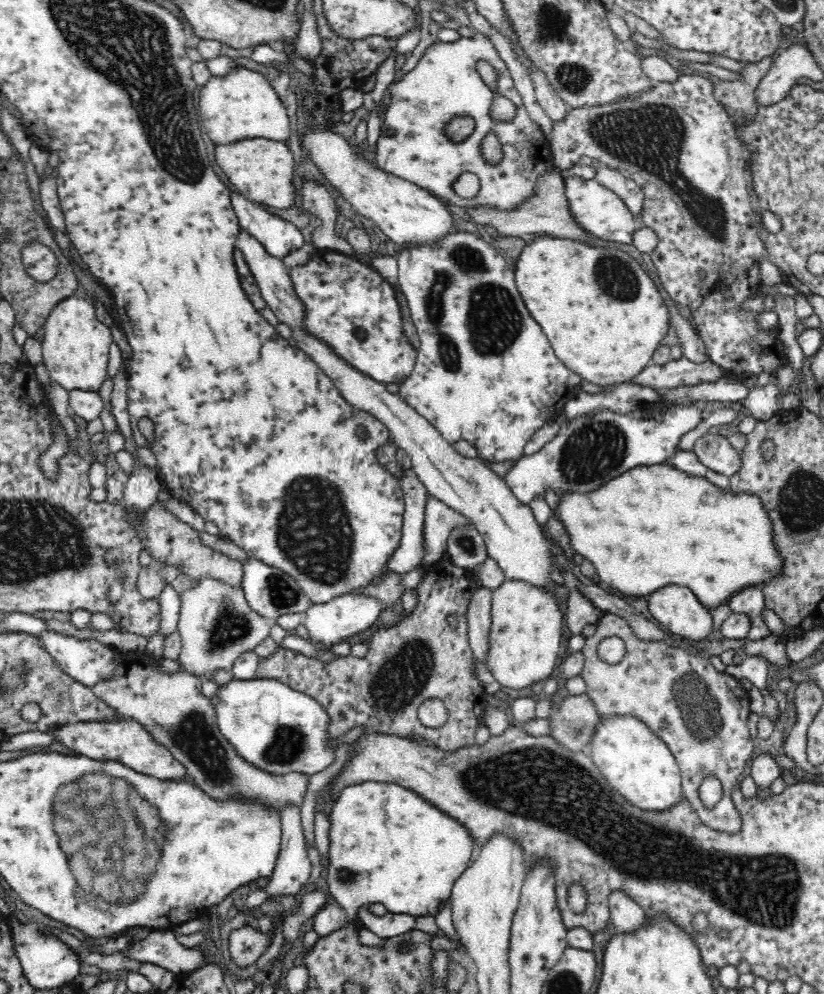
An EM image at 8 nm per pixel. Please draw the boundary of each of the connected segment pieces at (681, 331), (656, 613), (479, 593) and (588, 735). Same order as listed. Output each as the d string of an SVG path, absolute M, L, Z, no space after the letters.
M666 300L665 303L670 311L671 325L676 328L677 338L681 341L683 357L696 364L706 362L709 356L705 349L704 341L695 331L690 329L686 319L678 313L674 301Z
M668 585L646 596L646 608L665 630L684 639L704 640L712 632L712 616L688 588Z
M475 587L466 608L467 633L474 657L483 663L487 660L488 632L490 632L490 606L492 589Z
M586 692L566 696L561 705L551 710L551 736L570 750L586 751L600 722L593 700Z

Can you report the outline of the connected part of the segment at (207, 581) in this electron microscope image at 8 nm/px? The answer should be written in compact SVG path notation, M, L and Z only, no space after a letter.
M202 576L184 589L180 597L177 631L181 640L179 663L190 674L203 677L214 668L230 669L243 654L254 651L274 621L258 614L248 604L241 586L232 586L211 576Z

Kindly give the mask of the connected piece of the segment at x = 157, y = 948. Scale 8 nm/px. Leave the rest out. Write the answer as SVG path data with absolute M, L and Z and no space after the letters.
M154 930L147 938L130 943L121 953L130 960L163 966L177 977L211 964L202 951L178 943L171 930Z

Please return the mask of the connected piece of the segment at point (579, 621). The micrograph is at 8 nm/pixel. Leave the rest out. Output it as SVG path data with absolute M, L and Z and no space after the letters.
M577 588L570 590L565 616L573 635L580 634L587 624L596 625L604 614L606 610L596 608L583 592Z

